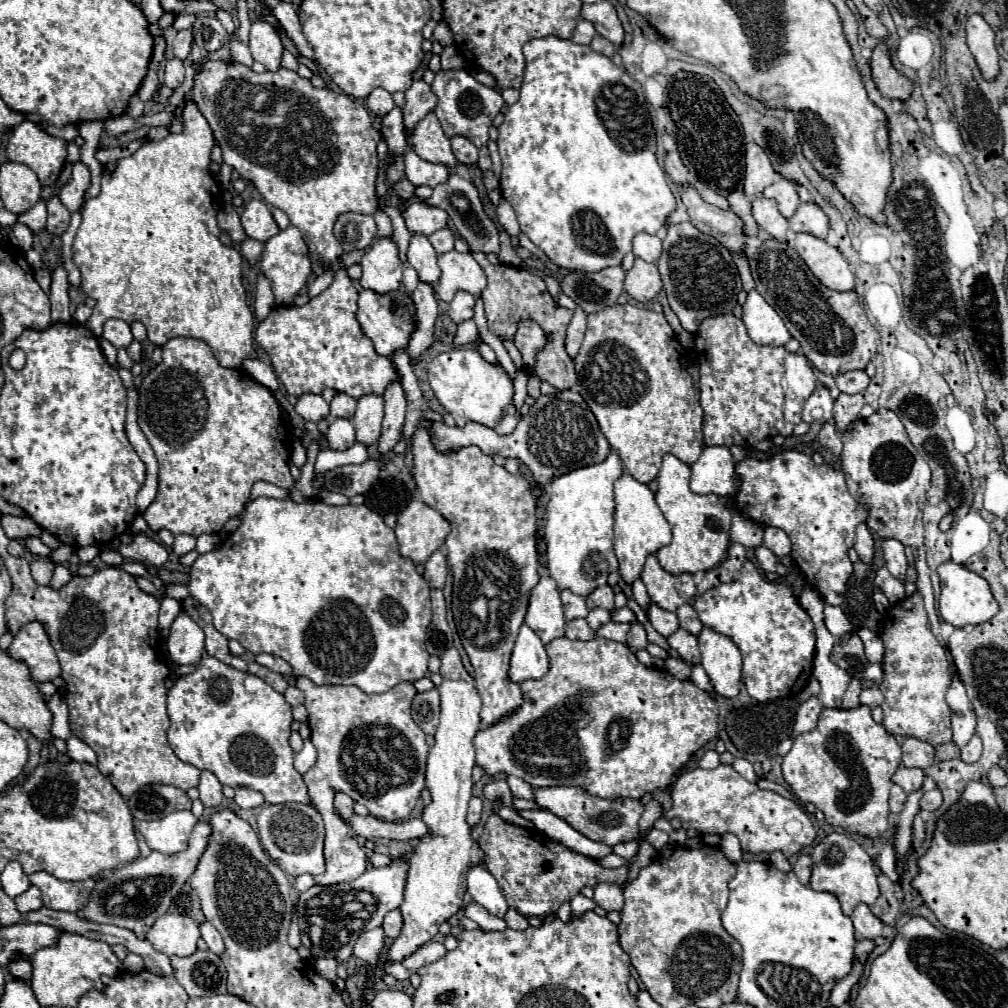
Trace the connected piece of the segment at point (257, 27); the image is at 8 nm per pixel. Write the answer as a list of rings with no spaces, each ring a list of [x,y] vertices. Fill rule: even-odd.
[[[254,21],[250,29],[250,51],[256,61],[260,61],[268,71],[278,71],[284,45],[276,29],[264,21]]]

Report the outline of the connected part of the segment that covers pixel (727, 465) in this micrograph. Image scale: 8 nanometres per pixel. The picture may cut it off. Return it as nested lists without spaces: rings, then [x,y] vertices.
[[[706,447],[700,459],[692,465],[690,489],[694,493],[706,495],[734,495],[734,461],[728,447]]]

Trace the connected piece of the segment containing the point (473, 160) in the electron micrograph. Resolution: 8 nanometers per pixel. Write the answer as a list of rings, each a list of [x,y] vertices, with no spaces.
[[[452,137],[452,153],[462,165],[476,165],[478,163],[478,149],[466,137]]]

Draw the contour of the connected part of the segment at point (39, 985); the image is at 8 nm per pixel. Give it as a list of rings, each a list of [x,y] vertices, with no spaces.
[[[64,933],[64,939],[56,947],[44,947],[32,955],[32,991],[42,1007],[76,1007],[80,997],[90,989],[104,989],[102,975],[116,977],[122,973],[122,961],[112,953],[112,947],[104,941],[86,939],[82,935]]]

